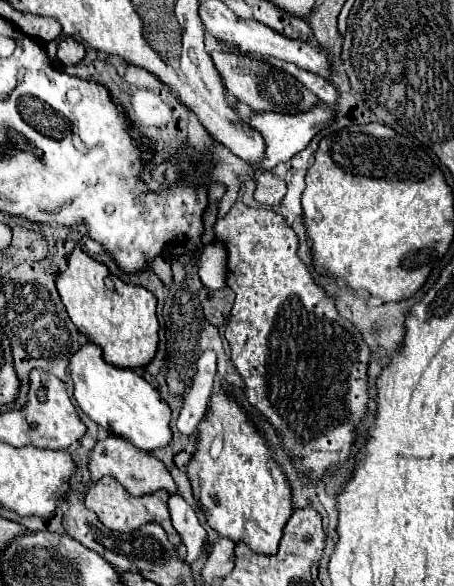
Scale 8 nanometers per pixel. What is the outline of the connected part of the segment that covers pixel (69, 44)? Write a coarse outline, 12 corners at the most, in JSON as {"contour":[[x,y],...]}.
{"contour":[[67,37],[57,47],[63,65],[75,65],[85,57],[85,45]]}

